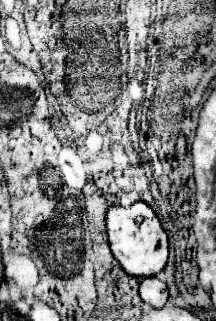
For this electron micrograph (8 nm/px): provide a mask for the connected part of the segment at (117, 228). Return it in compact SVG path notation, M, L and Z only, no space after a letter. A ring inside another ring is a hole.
M137 201L127 209L121 205L111 207L107 211L107 235L115 259L129 275L143 279L143 277L155 277L157 273L163 271L169 255L167 233L163 231L155 211L145 201Z

